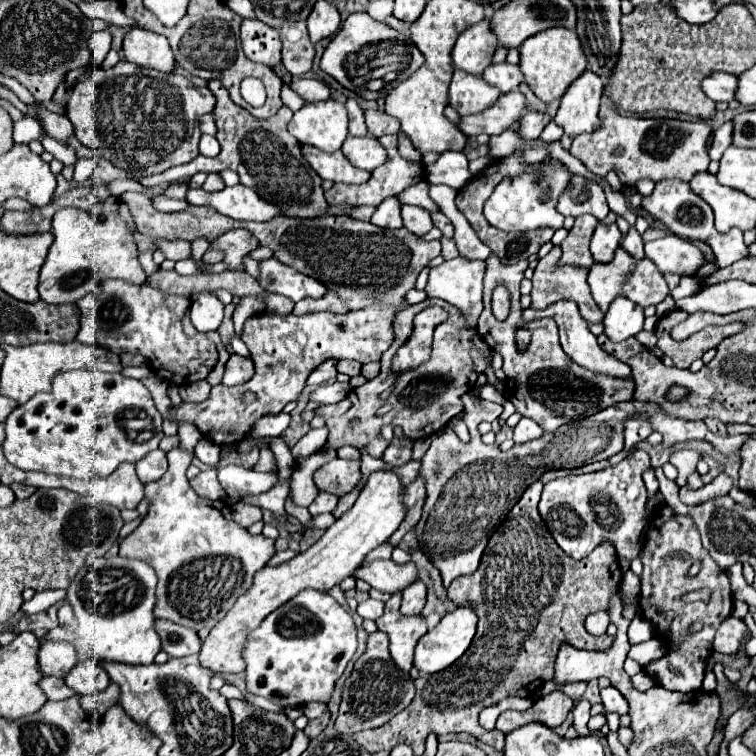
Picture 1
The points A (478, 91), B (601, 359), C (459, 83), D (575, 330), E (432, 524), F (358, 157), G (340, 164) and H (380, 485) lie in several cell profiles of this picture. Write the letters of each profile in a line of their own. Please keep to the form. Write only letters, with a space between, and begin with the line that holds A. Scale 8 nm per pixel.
A C
B D
E
F
G
H

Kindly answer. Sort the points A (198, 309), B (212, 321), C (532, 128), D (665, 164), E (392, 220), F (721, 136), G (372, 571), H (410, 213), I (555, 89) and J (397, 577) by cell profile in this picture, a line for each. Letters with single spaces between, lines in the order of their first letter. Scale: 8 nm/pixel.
A B
C
D
E
F
G J
H
I

